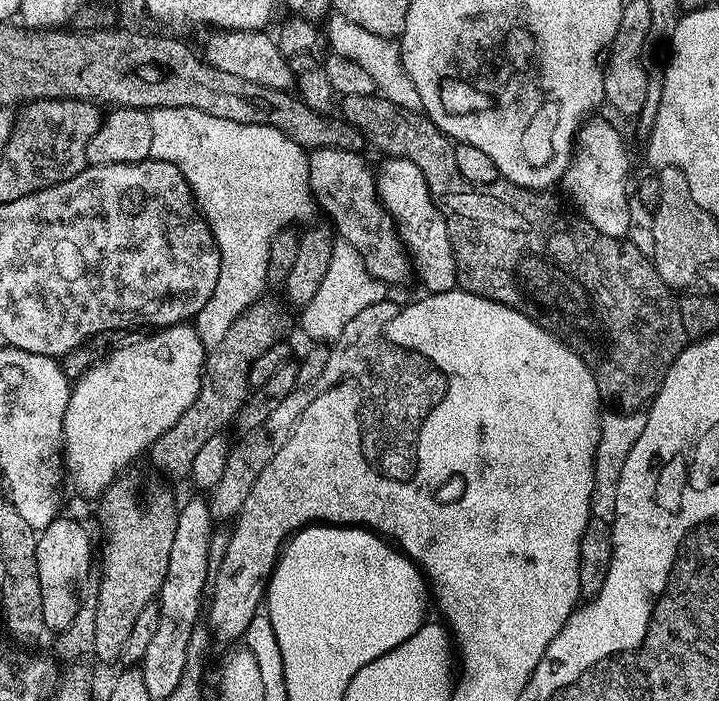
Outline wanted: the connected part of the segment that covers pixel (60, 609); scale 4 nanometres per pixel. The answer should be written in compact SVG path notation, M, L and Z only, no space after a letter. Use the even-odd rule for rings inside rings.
M58 518L50 522L44 531L39 533L36 542L36 557L38 558L38 582L42 586L42 618L45 629L49 633L65 632L78 614L82 603L80 583L88 576L88 571L94 568L94 552L92 556L92 540L88 532L76 520Z

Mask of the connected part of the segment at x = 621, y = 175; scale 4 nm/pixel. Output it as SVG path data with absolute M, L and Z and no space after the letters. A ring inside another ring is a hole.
M589 118L584 121L582 131L578 136L578 143L574 148L571 165L564 171L562 188L568 191L568 196L573 200L575 211L584 217L594 230L602 230L602 234L610 234L610 238L625 239L630 226L630 206L628 198L630 195L630 184L628 188L628 152L624 149L624 140L620 132L612 128L608 120L596 120Z

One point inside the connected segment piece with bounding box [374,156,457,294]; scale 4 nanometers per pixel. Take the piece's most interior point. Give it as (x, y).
(421, 226)

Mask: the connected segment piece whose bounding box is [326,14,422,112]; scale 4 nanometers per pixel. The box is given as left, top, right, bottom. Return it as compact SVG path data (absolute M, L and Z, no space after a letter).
M339 14L327 17L328 32L326 28L326 40L332 43L331 51L342 58L350 58L350 62L363 66L374 78L376 90L379 95L384 96L394 106L402 106L406 110L419 112L422 109L422 98L418 98L418 86L414 86L410 74L406 74L406 66L400 57L400 45L395 39L370 34L370 30L362 30L358 22L350 22L350 18Z

